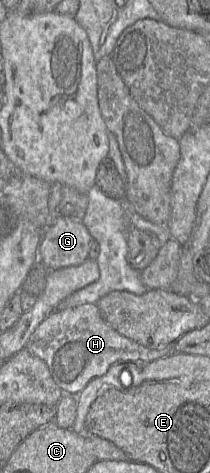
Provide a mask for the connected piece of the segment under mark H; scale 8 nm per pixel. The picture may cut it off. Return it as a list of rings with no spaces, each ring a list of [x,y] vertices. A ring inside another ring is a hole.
[[[95,304],[55,310],[31,334],[25,349],[46,363],[53,380],[64,394],[72,395],[78,395],[89,382],[104,375],[115,363],[149,363],[176,353],[173,344],[158,349],[148,349],[119,334],[104,320]]]

